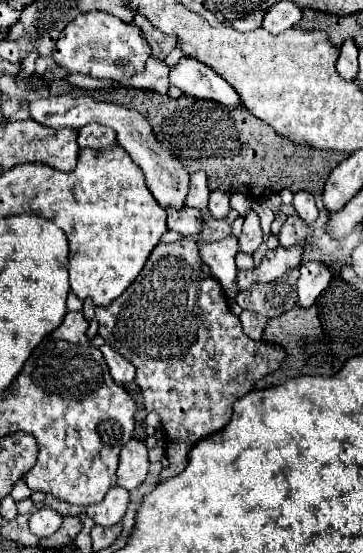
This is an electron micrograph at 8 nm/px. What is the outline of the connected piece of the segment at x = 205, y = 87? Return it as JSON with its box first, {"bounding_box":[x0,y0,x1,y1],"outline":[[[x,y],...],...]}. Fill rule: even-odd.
{"bounding_box":[170,59,240,109],"outline":[[[180,59],[178,67],[170,71],[170,83],[196,99],[210,99],[230,109],[240,109],[238,93],[220,75],[196,59]]]}

